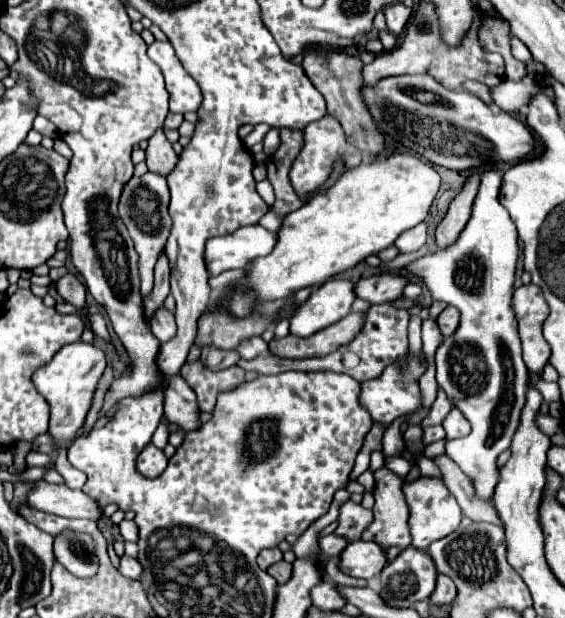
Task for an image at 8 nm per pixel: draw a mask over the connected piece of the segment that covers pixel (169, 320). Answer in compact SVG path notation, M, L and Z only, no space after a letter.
M160 307L152 319L150 319L150 327L152 327L152 333L158 341L168 341L174 337L176 333L176 323L174 323L174 313L168 311L166 307Z

